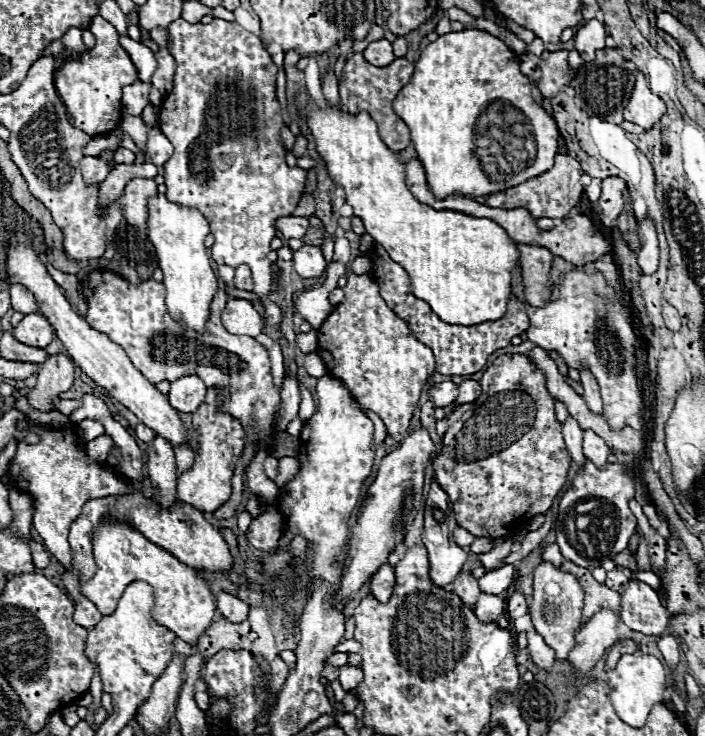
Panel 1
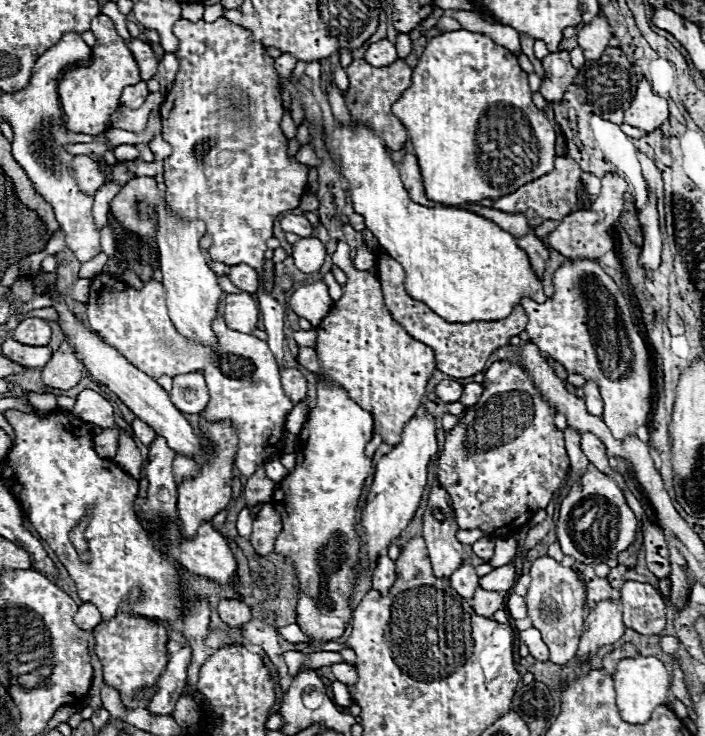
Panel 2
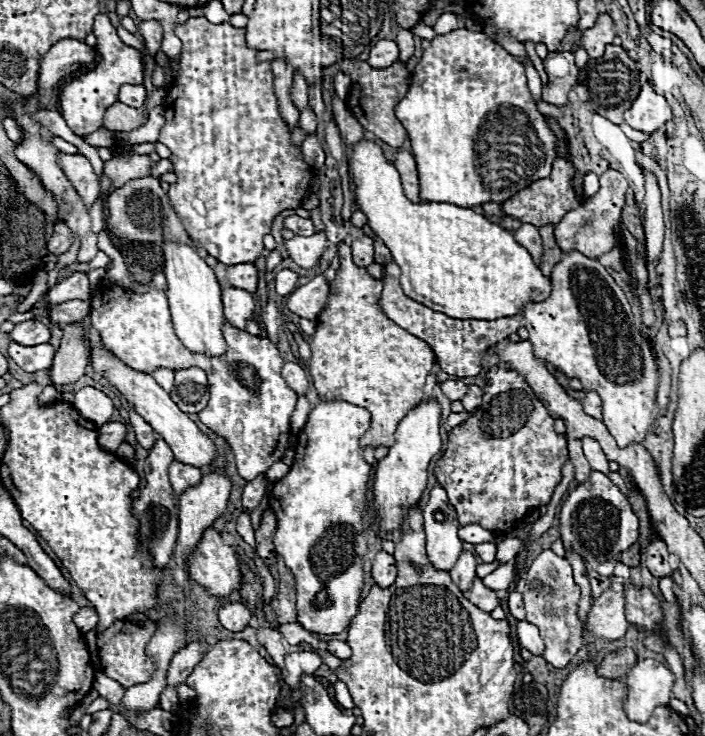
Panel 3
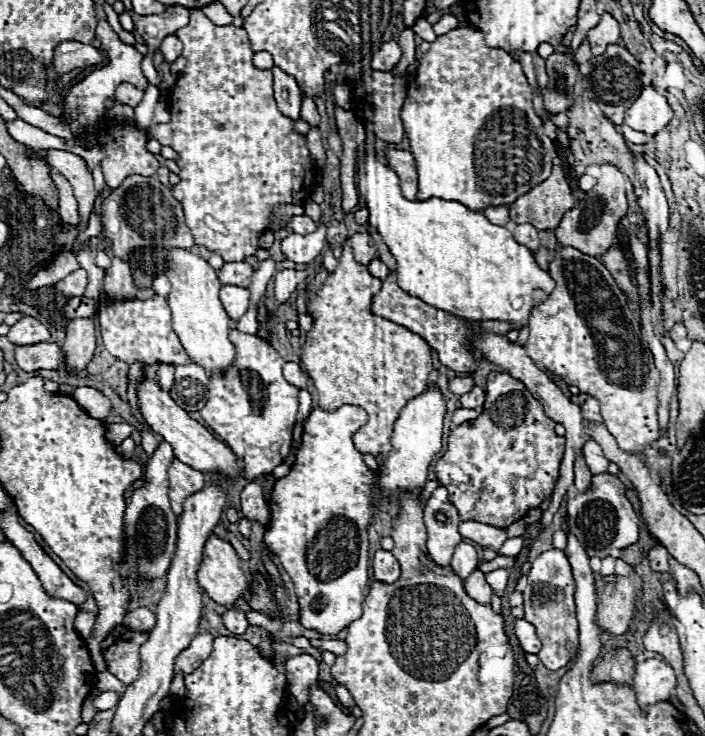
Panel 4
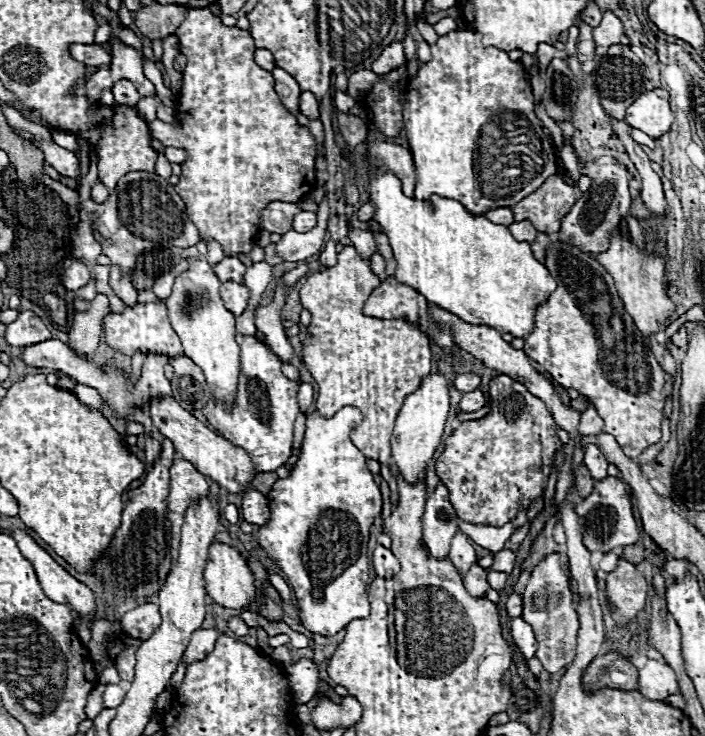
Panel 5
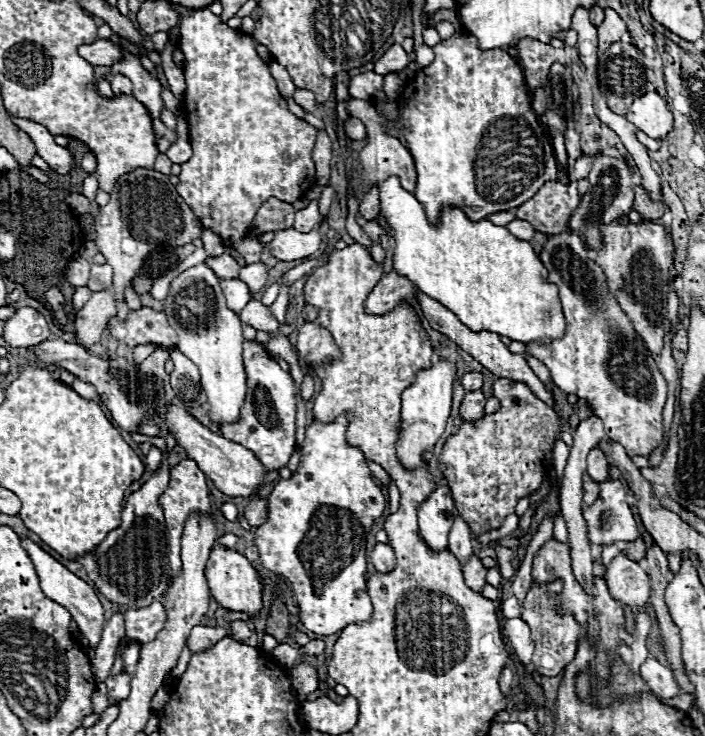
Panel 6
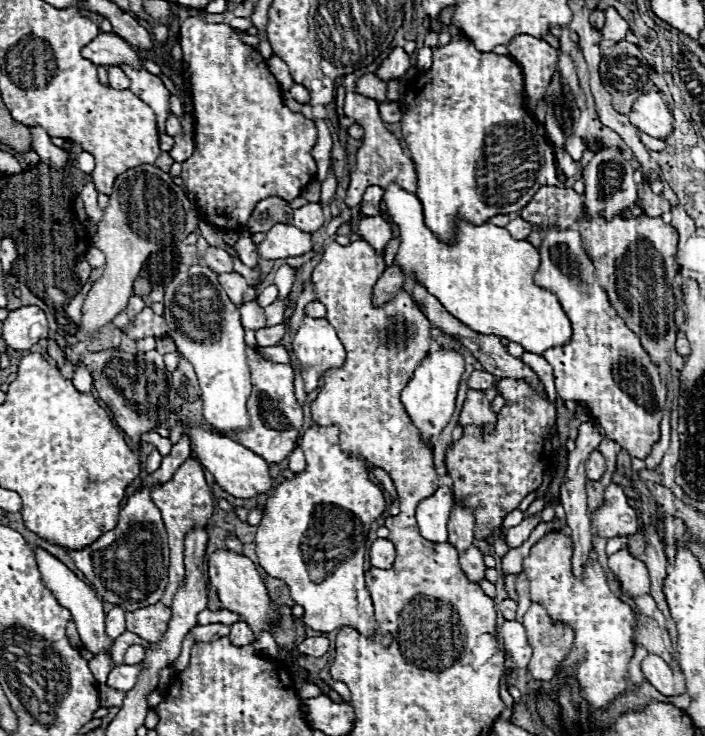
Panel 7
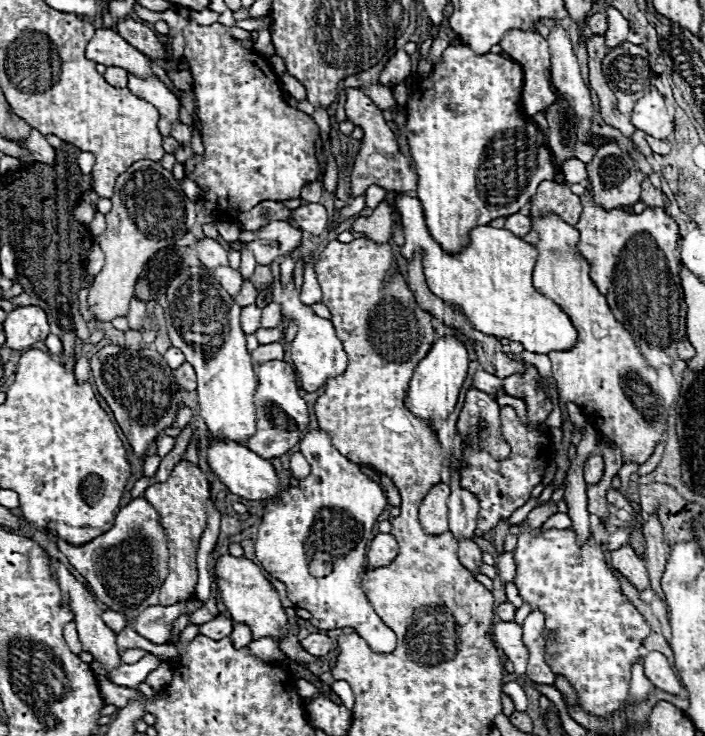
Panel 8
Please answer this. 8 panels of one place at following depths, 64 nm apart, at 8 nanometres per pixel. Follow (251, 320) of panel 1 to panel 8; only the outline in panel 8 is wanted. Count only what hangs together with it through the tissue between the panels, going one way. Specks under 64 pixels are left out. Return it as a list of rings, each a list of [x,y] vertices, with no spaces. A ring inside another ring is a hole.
[[[220,266],[214,270],[214,278],[224,286],[224,290],[230,294],[230,296],[236,296],[244,284],[244,278],[238,270],[230,268],[230,266]]]

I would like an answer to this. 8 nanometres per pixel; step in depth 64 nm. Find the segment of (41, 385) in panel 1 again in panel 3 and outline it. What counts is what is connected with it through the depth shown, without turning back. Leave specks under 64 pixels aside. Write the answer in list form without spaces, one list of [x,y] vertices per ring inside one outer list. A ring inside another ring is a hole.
[[[68,324],[64,328],[60,348],[56,350],[54,362],[48,368],[48,376],[54,386],[68,386],[84,376],[84,370],[90,362],[86,340],[88,332],[82,324]]]

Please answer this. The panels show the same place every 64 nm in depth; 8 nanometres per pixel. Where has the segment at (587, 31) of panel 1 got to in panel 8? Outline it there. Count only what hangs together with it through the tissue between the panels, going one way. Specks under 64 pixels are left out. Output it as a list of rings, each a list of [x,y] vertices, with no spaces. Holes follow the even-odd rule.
[[[612,6],[606,10],[606,16],[608,16],[608,28],[606,28],[604,38],[606,38],[606,46],[614,48],[626,40],[630,26],[628,26],[628,20]]]

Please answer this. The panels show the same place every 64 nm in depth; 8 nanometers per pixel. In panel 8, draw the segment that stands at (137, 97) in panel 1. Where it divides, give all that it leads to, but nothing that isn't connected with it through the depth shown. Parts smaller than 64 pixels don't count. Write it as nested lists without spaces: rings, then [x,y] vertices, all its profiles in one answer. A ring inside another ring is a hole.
[[[108,66],[104,78],[106,78],[106,82],[110,82],[110,84],[116,86],[116,88],[126,88],[126,86],[128,86],[128,72],[122,70],[122,68]]]

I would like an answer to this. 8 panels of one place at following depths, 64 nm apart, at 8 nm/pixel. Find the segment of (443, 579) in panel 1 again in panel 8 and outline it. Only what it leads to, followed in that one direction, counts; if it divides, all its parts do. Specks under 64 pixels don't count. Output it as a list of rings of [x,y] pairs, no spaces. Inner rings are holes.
[[[440,482],[422,500],[418,508],[418,518],[426,534],[438,536],[448,532],[448,504],[446,504],[448,498],[450,498],[450,488]]]

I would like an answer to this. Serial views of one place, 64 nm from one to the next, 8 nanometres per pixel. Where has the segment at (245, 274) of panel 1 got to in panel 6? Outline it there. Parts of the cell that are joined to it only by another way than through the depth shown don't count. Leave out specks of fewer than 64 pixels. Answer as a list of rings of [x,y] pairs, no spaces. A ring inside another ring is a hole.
[[[222,254],[218,258],[206,258],[206,264],[216,272],[216,276],[220,280],[240,276],[240,264],[230,254]]]

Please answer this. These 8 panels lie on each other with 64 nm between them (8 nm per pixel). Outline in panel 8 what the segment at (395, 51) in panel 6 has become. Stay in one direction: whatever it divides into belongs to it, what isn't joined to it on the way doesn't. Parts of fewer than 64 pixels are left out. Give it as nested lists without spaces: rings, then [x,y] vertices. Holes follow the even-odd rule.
[[[400,48],[396,50],[396,54],[388,60],[388,64],[384,66],[382,74],[380,74],[380,84],[386,86],[396,86],[400,82],[404,82],[404,78],[410,74],[410,56]]]

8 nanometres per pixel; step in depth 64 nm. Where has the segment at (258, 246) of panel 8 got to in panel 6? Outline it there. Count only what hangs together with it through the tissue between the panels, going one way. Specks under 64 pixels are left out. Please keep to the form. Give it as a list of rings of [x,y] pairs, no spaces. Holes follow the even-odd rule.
[[[293,227],[276,232],[276,238],[270,242],[272,254],[278,260],[300,260],[314,254],[320,248],[320,230],[298,232]]]

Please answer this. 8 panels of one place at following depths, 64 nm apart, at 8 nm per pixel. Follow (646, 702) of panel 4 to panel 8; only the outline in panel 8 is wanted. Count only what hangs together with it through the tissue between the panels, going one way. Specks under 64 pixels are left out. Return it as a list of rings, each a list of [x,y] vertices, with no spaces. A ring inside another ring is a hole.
[[[648,652],[644,656],[644,672],[650,678],[650,682],[660,688],[662,692],[668,694],[678,694],[680,690],[680,682],[676,678],[676,674],[672,672],[668,660],[660,654],[660,652]]]

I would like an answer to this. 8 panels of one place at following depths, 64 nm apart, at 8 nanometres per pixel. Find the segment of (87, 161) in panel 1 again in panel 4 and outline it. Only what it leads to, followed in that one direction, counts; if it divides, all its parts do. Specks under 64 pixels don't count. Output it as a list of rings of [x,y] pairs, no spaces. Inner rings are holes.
[[[48,150],[48,162],[58,170],[74,188],[74,196],[80,206],[81,221],[76,227],[78,233],[86,229],[89,222],[89,214],[94,210],[94,200],[98,198],[98,192],[94,188],[94,178],[88,168],[88,164],[72,152],[64,150]]]

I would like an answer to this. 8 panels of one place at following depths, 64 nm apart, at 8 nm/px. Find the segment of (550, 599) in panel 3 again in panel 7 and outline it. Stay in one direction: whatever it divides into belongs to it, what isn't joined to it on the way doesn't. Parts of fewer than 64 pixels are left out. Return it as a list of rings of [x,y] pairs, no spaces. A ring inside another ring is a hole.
[[[530,602],[522,624],[528,630],[528,642],[534,648],[534,656],[528,664],[532,678],[554,678],[560,670],[562,660],[570,654],[570,646],[574,642],[572,626],[552,620],[540,602]]]

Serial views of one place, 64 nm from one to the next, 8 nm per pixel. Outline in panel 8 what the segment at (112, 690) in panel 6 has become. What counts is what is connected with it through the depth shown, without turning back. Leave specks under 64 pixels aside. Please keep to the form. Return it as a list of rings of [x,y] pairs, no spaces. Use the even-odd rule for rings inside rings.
[[[146,654],[140,662],[136,664],[120,664],[116,670],[110,672],[110,682],[116,686],[126,686],[126,688],[136,688],[140,682],[146,680],[146,676],[158,668],[158,660],[152,654]]]

